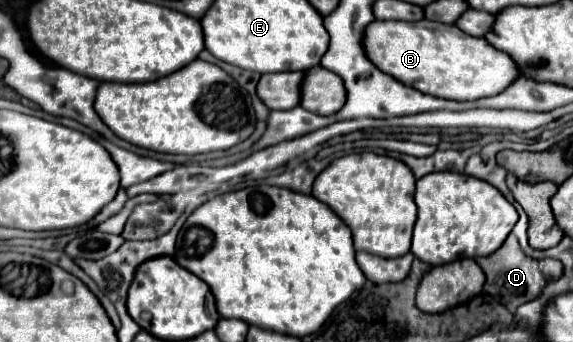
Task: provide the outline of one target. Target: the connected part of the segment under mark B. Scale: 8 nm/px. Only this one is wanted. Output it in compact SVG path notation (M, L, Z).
M423 19L421 23L373 21L365 29L363 45L367 57L381 71L397 77L409 87L443 99L475 101L481 97L493 97L521 77L513 59L509 59L505 51L495 49L483 37L473 37L455 25L429 19Z

